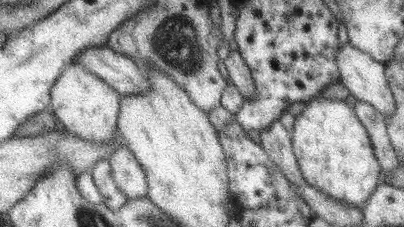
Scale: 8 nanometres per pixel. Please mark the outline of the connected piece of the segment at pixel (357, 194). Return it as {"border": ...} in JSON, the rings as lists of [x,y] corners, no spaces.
{"border":[[[323,94],[307,103],[302,113],[297,117],[297,126],[293,133],[294,150],[298,155],[307,181],[311,185],[327,191],[333,197],[345,201],[345,203],[361,208],[367,207],[367,203],[384,181],[383,165],[376,154],[370,130],[365,126],[362,118],[359,118],[356,107],[353,108],[345,99],[332,99]]]}

